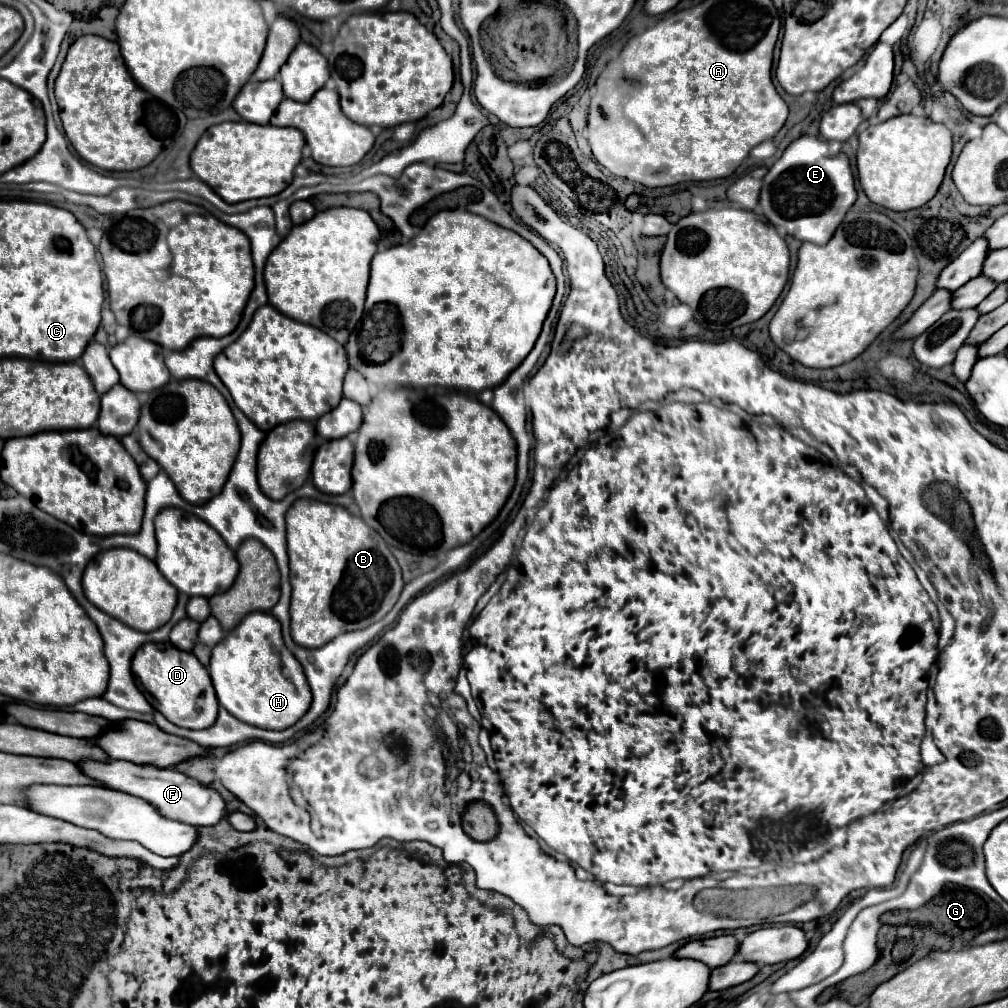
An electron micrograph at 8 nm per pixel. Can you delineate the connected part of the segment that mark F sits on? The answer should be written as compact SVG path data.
M81 760L77 762L77 768L91 780L99 782L101 786L117 792L131 794L135 798L141 798L149 802L163 818L169 820L181 820L185 824L193 826L213 826L217 824L225 814L225 802L223 798L203 784L199 784L195 778L189 778L181 772L175 772L173 768L149 768L149 766L133 766L123 760L111 760L111 762L97 762L97 760Z

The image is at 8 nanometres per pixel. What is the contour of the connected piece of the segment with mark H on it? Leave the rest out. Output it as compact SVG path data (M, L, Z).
M269 612L247 614L243 622L223 638L223 644L213 648L209 674L219 704L235 718L257 728L285 730L311 706L311 690L307 688L301 664L283 644L281 624Z

